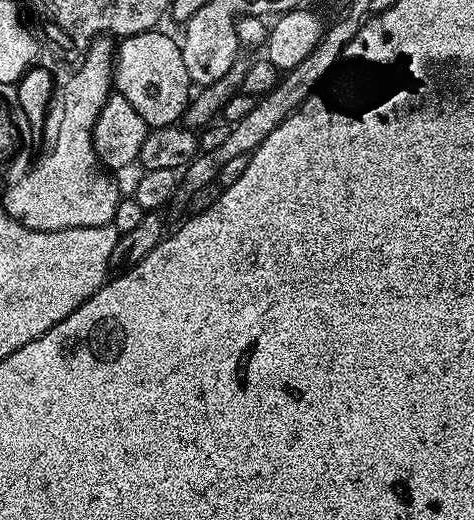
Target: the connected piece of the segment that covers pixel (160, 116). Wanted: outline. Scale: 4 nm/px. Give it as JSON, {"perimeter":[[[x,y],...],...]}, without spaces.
{"perimeter":[[[162,30],[141,32],[125,37],[118,48],[118,57],[112,60],[112,84],[117,95],[128,98],[154,130],[177,125],[186,115],[186,105],[192,99],[192,81],[188,66],[184,66],[182,45],[177,39],[165,36]]]}

